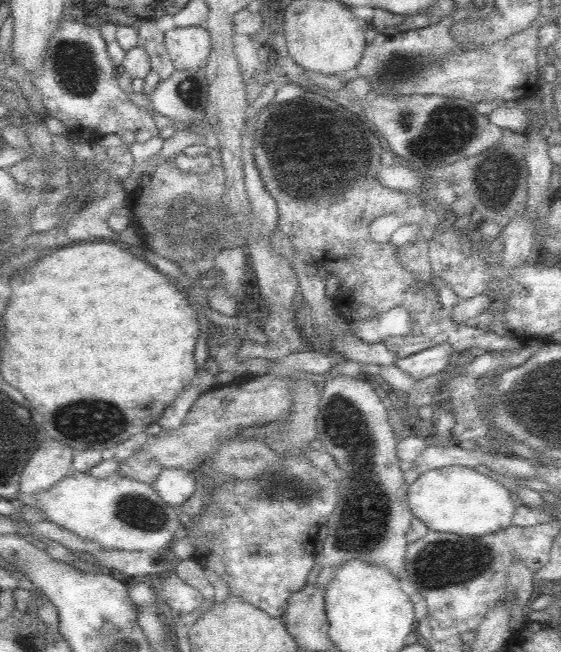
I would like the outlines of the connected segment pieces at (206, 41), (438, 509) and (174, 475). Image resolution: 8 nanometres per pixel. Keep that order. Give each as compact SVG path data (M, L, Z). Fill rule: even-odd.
M178 26L164 33L164 43L177 70L204 68L212 42L203 26Z
M445 466L426 470L418 480L408 485L406 503L412 515L424 522L429 530L458 534L459 536L484 536L504 530L512 524L517 500L501 482L465 466Z
M166 468L160 472L152 485L164 503L178 508L196 492L199 478L200 473Z

